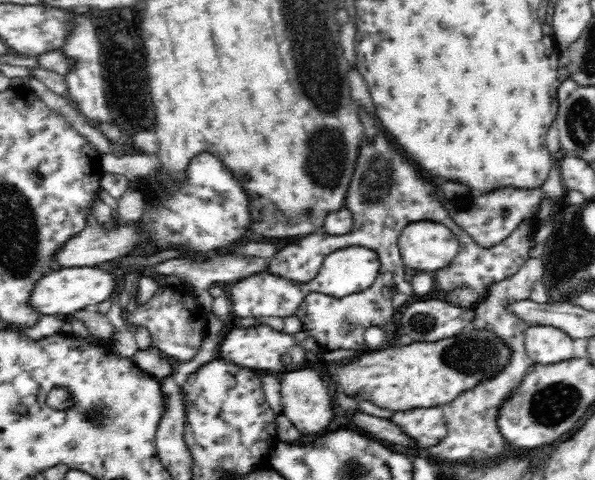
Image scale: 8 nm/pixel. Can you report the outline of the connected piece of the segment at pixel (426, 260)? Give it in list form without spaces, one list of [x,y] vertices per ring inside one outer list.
[[[413,222],[398,238],[399,250],[406,267],[434,273],[452,263],[458,255],[458,239],[440,223]]]

